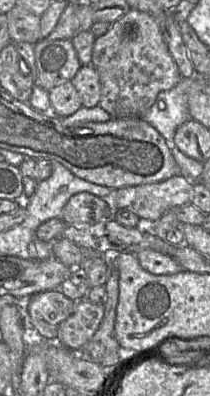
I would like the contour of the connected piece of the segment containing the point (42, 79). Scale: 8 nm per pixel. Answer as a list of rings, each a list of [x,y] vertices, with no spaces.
[[[41,40],[34,50],[36,84],[48,92],[72,81],[82,66],[71,40]]]

